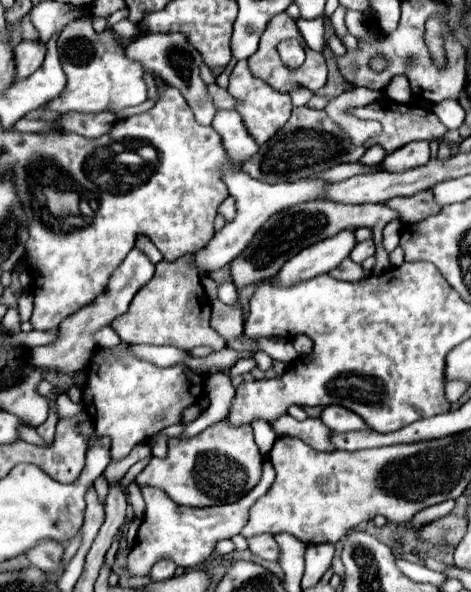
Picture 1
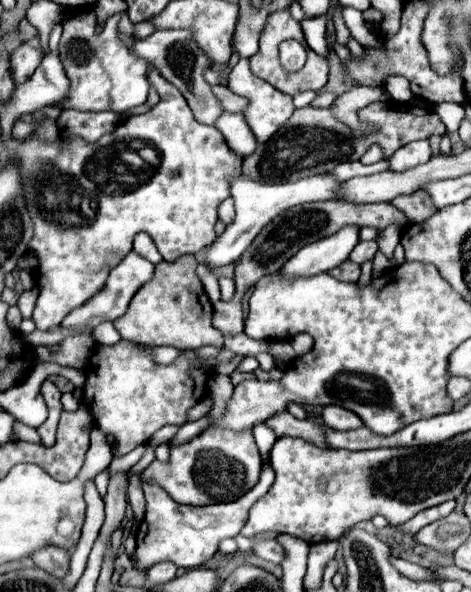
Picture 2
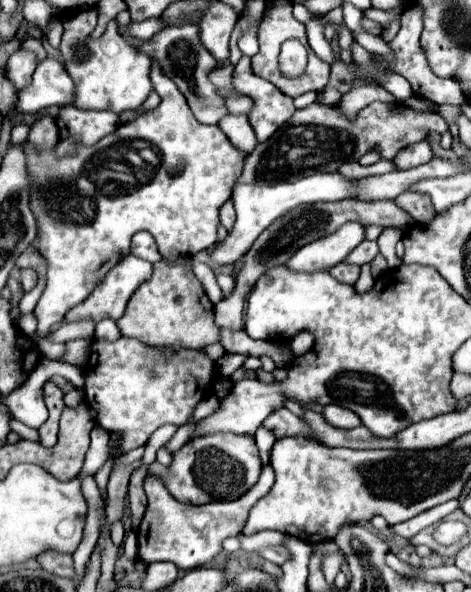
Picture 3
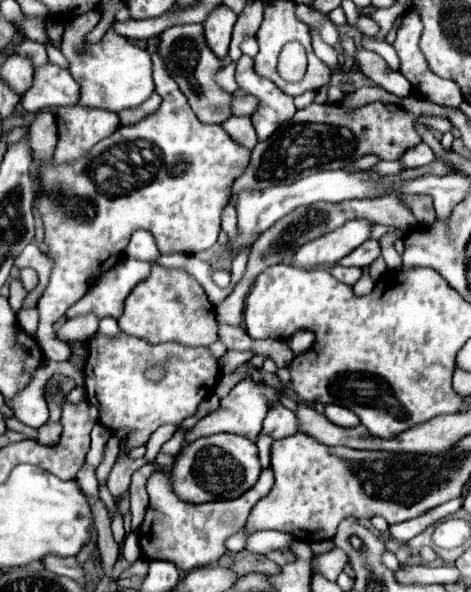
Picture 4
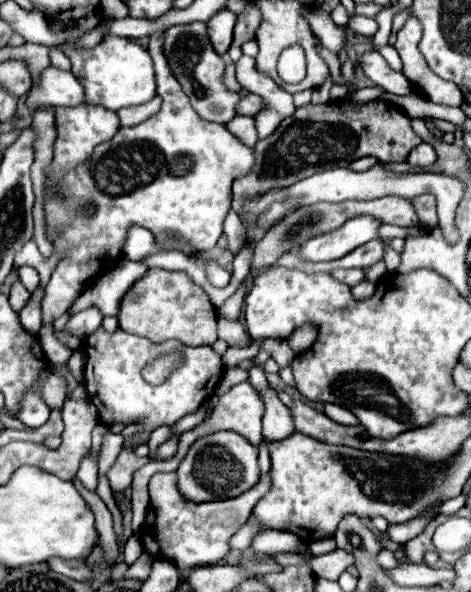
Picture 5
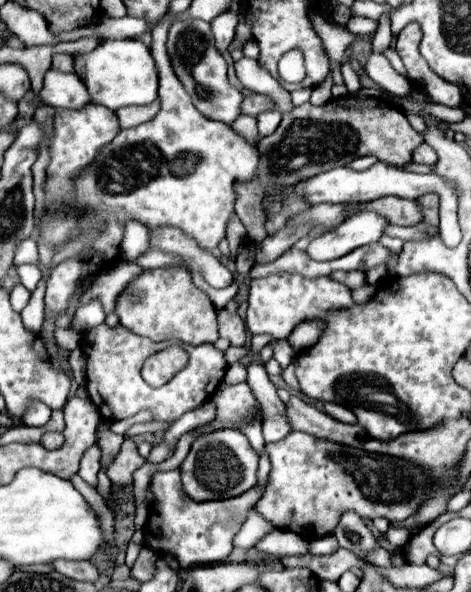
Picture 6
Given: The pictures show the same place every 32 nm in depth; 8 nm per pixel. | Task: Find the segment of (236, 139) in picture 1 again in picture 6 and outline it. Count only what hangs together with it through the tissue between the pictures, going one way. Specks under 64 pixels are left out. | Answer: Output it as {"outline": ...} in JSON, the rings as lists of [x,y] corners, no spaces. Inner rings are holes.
{"outline":[[[238,116],[238,118],[232,122],[232,130],[240,132],[240,136],[244,136],[244,138],[250,140],[250,142],[258,140],[256,118],[252,118],[252,116]]]}

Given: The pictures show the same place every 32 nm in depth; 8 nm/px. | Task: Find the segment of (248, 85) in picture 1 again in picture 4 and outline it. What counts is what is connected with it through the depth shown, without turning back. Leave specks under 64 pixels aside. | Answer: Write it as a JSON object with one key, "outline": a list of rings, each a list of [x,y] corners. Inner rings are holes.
{"outline":[[[242,56],[238,60],[234,78],[242,92],[258,98],[258,108],[250,118],[260,142],[270,138],[286,120],[286,116],[292,116],[296,112],[292,96],[284,94],[274,82],[258,76],[254,72],[254,62],[250,56]]]}

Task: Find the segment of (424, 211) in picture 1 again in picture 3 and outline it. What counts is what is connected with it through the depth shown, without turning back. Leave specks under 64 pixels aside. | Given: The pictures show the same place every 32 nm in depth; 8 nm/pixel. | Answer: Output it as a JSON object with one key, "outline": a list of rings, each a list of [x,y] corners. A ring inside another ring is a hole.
{"outline":[[[404,192],[396,198],[396,204],[400,204],[400,208],[404,208],[414,222],[418,224],[426,224],[432,220],[432,216],[436,214],[432,200],[428,194],[420,194],[420,192]]]}

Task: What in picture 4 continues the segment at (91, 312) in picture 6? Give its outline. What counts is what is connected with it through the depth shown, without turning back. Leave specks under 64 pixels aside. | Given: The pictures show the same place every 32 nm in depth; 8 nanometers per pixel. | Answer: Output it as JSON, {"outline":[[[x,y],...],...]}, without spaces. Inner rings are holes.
{"outline":[[[94,314],[88,316],[78,316],[72,320],[66,320],[60,330],[56,330],[56,338],[62,342],[72,342],[72,340],[90,340],[98,330],[98,318]]]}

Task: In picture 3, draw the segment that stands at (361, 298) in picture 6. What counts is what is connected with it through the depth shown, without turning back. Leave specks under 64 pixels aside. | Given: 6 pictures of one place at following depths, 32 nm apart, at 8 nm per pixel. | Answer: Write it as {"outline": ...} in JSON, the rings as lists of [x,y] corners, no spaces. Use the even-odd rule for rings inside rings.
{"outline":[[[365,264],[361,267],[361,274],[354,285],[356,288],[356,291],[360,294],[363,294],[364,292],[368,291],[370,288],[372,288],[375,280],[373,279],[371,275],[371,265]]]}

